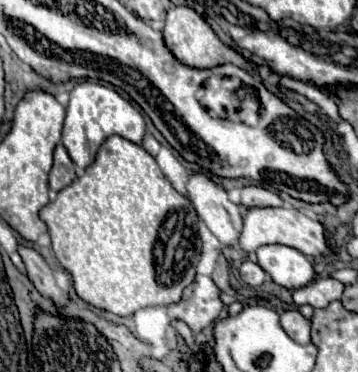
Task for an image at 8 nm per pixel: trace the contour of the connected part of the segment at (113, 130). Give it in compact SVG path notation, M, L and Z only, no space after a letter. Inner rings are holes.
M78 83L72 91L70 91L70 103L66 107L66 121L64 121L64 129L62 129L62 143L70 155L70 159L86 169L94 163L98 149L102 147L102 143L112 137L112 135L120 135L136 145L142 145L146 133L146 121L144 117L130 105L130 101L122 99L114 89L106 87L106 85L98 85L98 83Z

